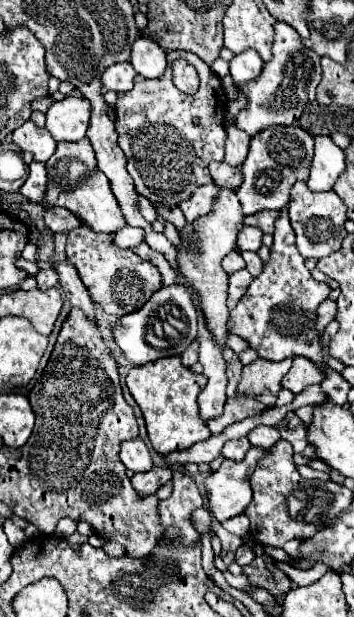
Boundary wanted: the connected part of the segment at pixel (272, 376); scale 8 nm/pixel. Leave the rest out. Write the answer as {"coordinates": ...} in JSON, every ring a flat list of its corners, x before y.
{"coordinates":[[286,358,282,362,268,362,268,360,256,360,242,370,242,380,238,384,240,396,252,396,254,400,260,400,264,406,274,406,282,376,290,370,292,358]]}

